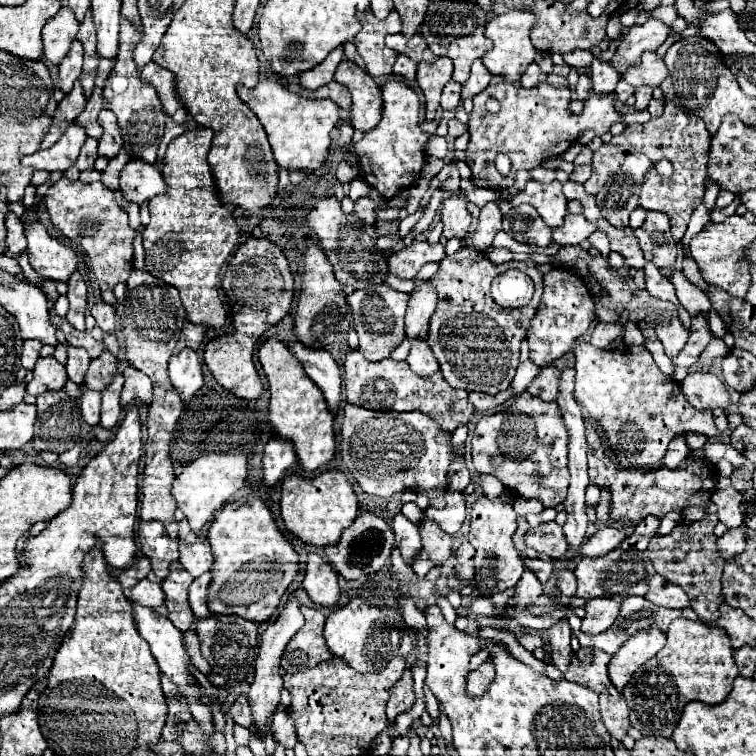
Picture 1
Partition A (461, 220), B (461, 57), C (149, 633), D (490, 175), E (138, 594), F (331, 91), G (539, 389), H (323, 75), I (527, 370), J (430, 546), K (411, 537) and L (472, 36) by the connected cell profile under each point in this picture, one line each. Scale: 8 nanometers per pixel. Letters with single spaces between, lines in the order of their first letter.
A
B L
C
D
E
F
G
H
I
J
K

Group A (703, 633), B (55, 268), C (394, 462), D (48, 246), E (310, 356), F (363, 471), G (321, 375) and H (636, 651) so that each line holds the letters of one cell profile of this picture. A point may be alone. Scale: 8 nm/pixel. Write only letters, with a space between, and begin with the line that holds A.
A
B D
C F
E G
H

